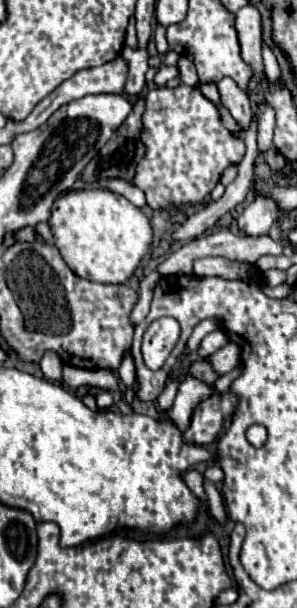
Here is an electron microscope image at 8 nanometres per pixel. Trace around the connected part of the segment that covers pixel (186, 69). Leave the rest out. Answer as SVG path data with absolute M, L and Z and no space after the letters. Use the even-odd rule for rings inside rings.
M181 57L181 61L179 61L177 67L179 67L179 73L181 73L181 83L183 83L183 85L199 87L199 77L197 77L195 65L193 65L187 57Z

